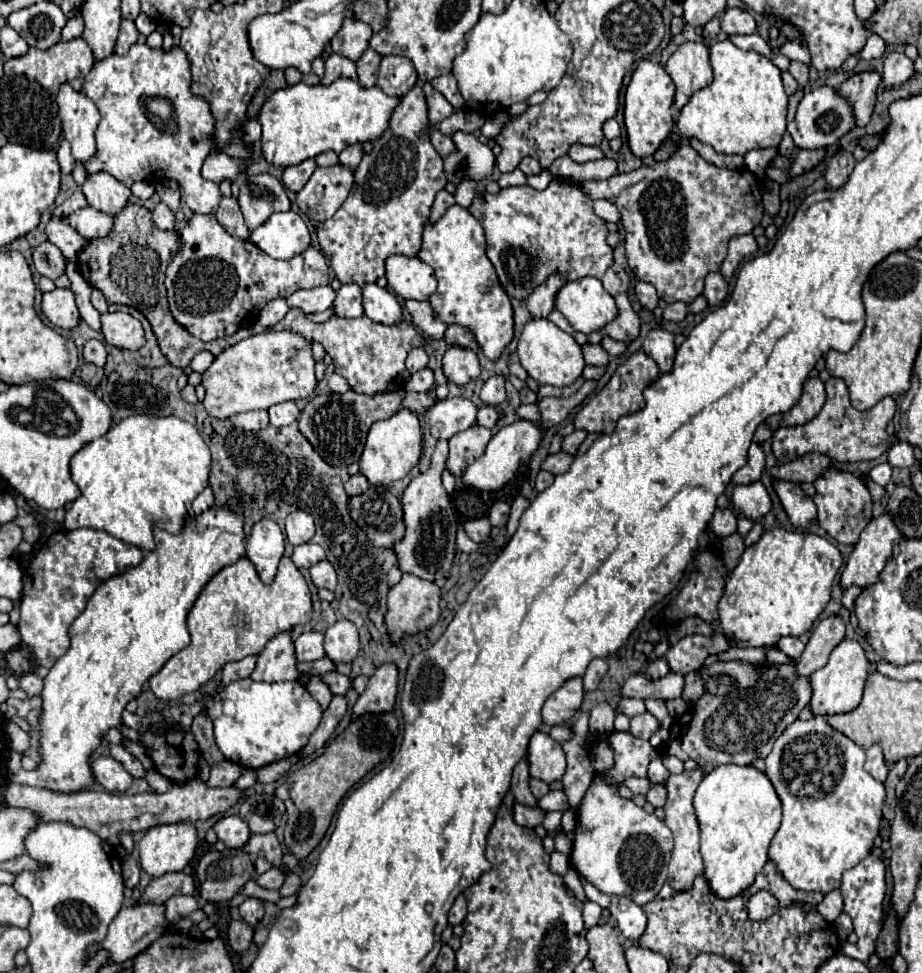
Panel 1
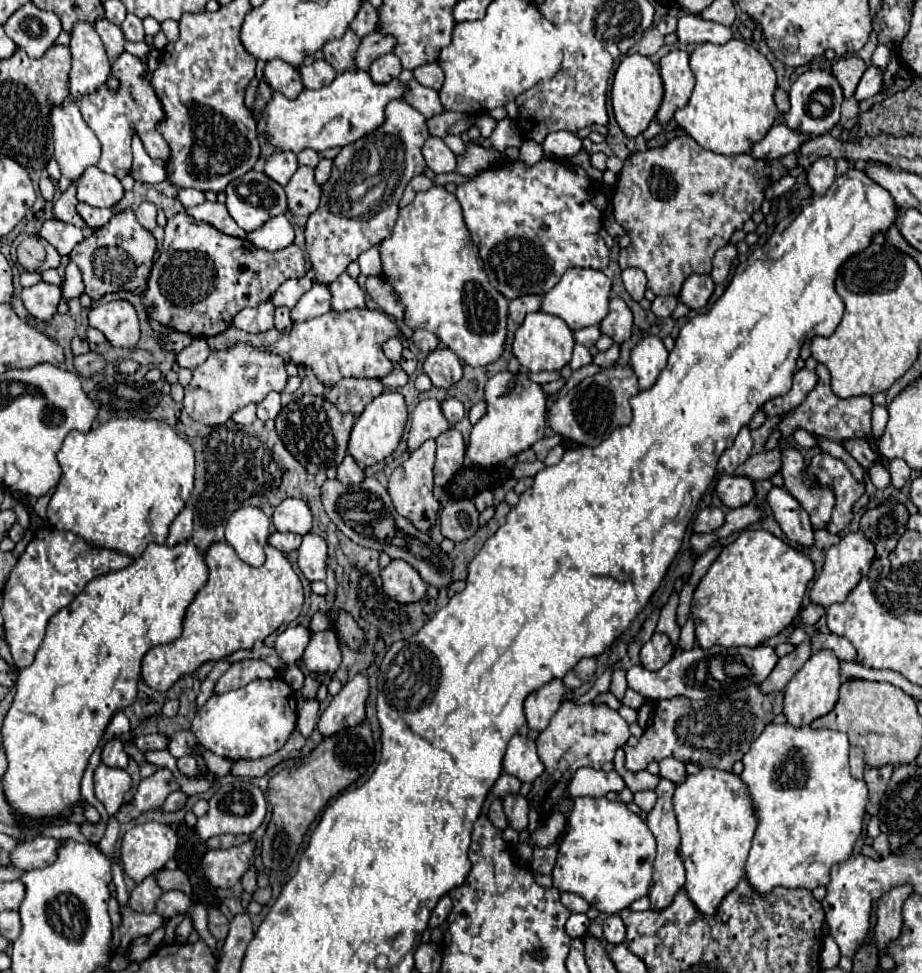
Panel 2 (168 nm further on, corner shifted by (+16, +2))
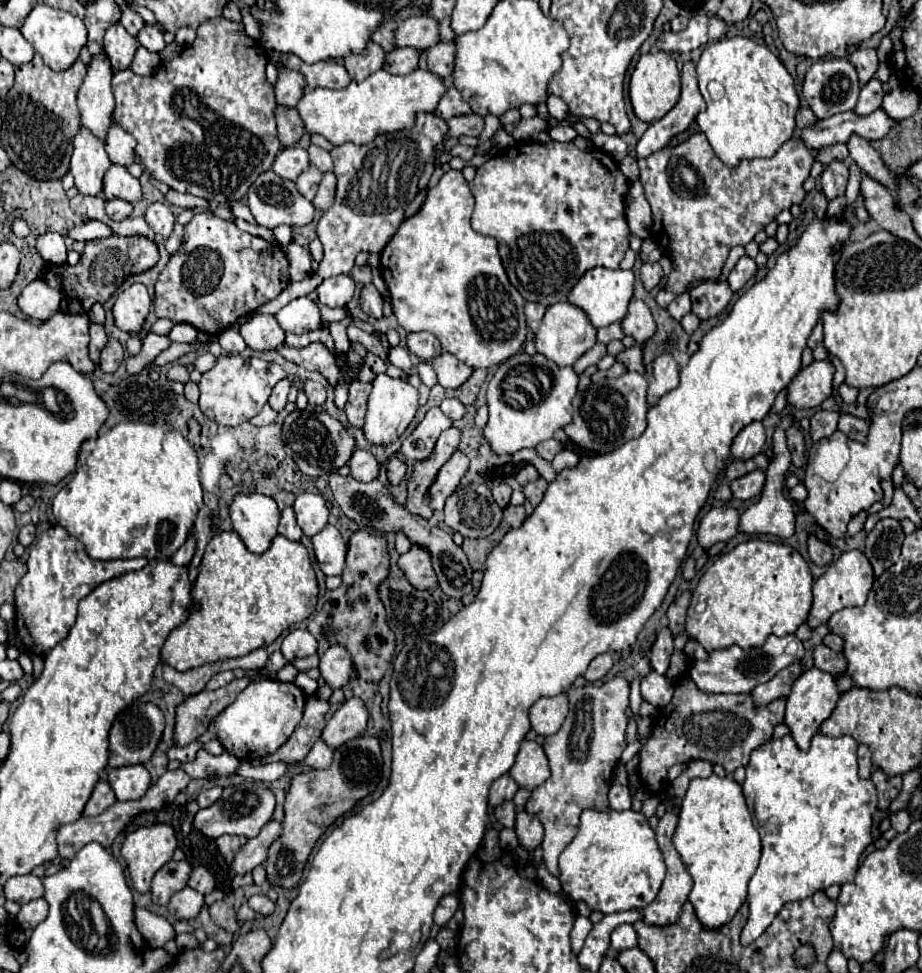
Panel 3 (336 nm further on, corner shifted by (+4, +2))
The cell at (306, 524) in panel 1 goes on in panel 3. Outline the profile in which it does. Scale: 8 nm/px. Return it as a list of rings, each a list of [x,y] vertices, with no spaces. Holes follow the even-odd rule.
[[[300,493],[294,501],[294,511],[304,535],[312,537],[328,525],[328,507],[320,493]]]

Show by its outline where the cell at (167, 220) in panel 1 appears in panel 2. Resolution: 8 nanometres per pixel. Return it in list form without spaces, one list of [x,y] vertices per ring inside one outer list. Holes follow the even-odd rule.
[[[142,203],[138,209],[136,209],[136,219],[138,223],[148,229],[148,231],[154,231],[156,227],[156,207],[152,203]]]

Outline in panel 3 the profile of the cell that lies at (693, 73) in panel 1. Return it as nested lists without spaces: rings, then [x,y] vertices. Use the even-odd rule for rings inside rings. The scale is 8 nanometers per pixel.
[[[688,61],[682,67],[682,93],[678,103],[662,119],[652,121],[650,127],[644,131],[636,147],[638,157],[648,157],[650,153],[664,149],[668,141],[674,135],[686,131],[690,123],[696,119],[696,115],[704,109],[706,109],[706,103],[698,91],[696,67],[692,61]]]

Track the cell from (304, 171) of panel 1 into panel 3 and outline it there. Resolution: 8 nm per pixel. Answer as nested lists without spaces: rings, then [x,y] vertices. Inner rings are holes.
[[[294,145],[294,147],[286,147],[278,153],[274,165],[272,165],[272,171],[284,179],[290,179],[290,181],[296,181],[296,177],[308,169],[308,153]]]

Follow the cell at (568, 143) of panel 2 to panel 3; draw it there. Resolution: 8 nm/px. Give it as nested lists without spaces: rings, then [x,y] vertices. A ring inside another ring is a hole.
[[[556,125],[556,127],[552,127],[550,129],[550,137],[554,139],[554,141],[572,141],[574,137],[576,137],[578,133],[572,129],[572,127],[568,127],[568,125]]]

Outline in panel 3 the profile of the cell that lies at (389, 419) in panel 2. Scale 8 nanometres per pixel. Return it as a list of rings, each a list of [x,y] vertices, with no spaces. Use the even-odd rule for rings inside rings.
[[[386,373],[376,375],[372,379],[372,391],[368,397],[368,411],[366,411],[366,423],[364,423],[366,439],[374,445],[386,445],[396,441],[414,419],[416,409],[418,409],[418,391],[408,381],[388,377]]]

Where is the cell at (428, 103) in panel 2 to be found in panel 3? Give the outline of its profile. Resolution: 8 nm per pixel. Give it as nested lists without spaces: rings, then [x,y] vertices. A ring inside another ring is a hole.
[[[450,85],[448,87],[448,91],[446,91],[446,95],[440,99],[440,103],[438,103],[438,109],[434,111],[438,117],[442,117],[442,119],[452,119],[452,117],[456,117],[456,115],[468,115],[468,113],[472,113],[472,109],[470,109],[470,105],[462,99],[462,95],[458,93],[458,89],[454,87],[454,85]]]

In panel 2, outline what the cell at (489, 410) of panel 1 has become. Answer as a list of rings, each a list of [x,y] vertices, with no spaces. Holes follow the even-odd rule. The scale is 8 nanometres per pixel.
[[[446,399],[444,401],[444,415],[450,421],[450,425],[454,425],[466,415],[466,411],[464,411],[464,405],[458,399]]]

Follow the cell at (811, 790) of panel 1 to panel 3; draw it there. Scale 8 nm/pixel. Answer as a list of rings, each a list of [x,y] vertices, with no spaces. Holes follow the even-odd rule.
[[[816,733],[806,753],[796,747],[790,735],[778,741],[772,739],[764,743],[764,747],[752,751],[750,763],[746,767],[744,797],[754,819],[754,827],[762,837],[762,857],[756,873],[748,883],[750,911],[740,933],[742,945],[750,945],[754,939],[758,939],[784,903],[804,899],[808,895],[814,895],[816,891],[824,891],[830,885],[852,881],[852,875],[858,869],[860,855],[872,843],[872,815],[878,805],[874,783],[870,779],[858,777],[856,747],[858,745],[850,735],[834,739]]]

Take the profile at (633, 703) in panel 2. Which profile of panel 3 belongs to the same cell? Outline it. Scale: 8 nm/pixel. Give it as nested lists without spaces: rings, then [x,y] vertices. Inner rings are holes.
[[[650,671],[640,683],[640,691],[642,691],[642,697],[646,701],[650,701],[652,705],[664,707],[672,699],[674,683],[670,679],[666,679],[664,675],[658,675],[656,671]]]

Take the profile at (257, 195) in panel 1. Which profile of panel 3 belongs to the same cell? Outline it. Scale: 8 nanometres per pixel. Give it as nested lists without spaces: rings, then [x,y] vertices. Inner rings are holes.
[[[266,171],[264,175],[260,175],[252,183],[252,187],[248,191],[248,207],[250,207],[256,223],[264,225],[264,227],[270,227],[270,229],[274,229],[278,225],[302,227],[302,225],[308,225],[314,219],[314,205],[298,193],[294,181],[282,179],[272,171]]]

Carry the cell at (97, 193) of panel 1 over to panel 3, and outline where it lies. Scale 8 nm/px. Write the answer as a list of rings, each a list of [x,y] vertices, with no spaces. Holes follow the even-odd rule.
[[[112,165],[104,175],[104,199],[124,199],[136,203],[142,197],[140,183],[122,165]]]

